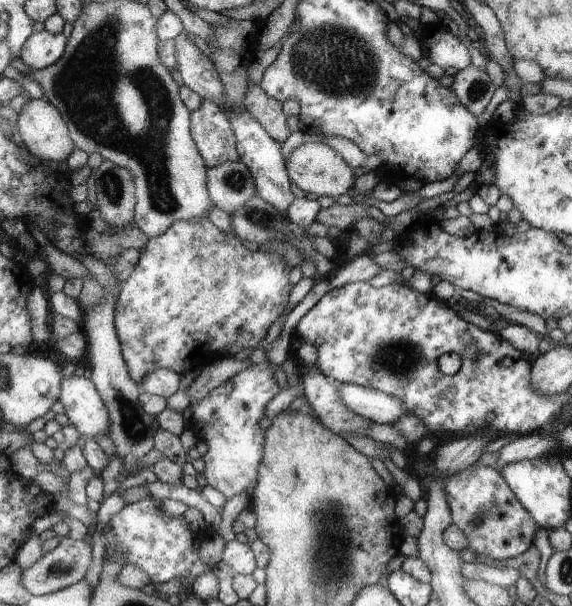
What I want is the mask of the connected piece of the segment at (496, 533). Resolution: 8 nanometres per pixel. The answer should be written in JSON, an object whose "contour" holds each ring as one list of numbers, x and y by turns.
{"contour":[[475,463,443,479,442,488,454,523,469,537,468,548,479,554,497,561,519,556,531,548,537,530,542,528,511,490,499,468]]}

